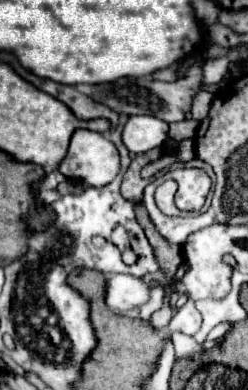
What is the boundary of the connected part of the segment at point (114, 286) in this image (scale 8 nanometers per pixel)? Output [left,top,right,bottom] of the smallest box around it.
[104,275,148,311]

